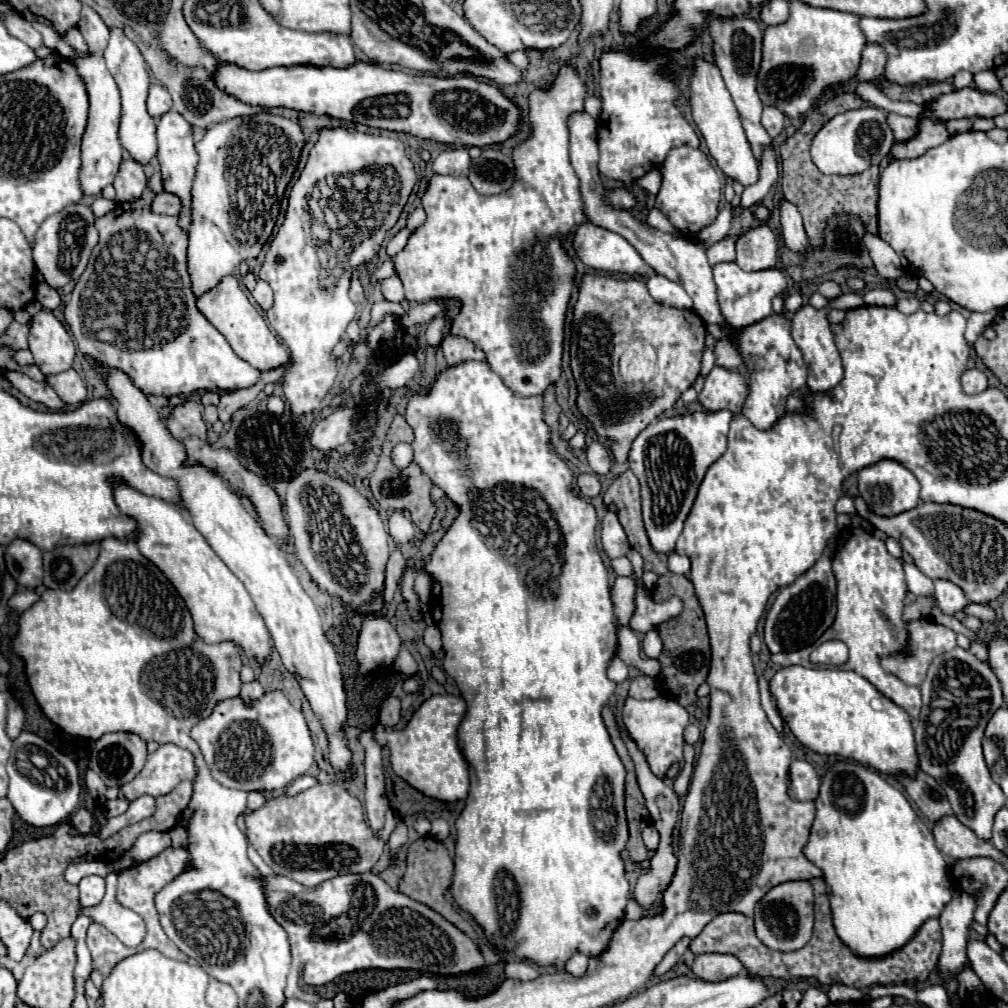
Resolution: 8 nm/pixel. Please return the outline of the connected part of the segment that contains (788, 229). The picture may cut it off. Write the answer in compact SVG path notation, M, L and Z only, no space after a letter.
M784 198L780 200L780 224L782 224L784 244L794 252L804 252L808 248L808 236L802 226L802 216L796 204Z

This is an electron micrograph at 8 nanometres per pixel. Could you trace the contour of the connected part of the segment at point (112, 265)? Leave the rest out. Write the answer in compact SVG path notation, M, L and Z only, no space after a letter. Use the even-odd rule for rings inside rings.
M146 188L144 196L140 196L140 200L134 202L124 202L124 204L116 204L116 208L112 212L108 212L102 218L96 218L96 230L100 232L100 242L96 244L96 248L92 250L90 262L84 270L84 274L80 276L78 284L72 290L72 296L64 308L64 318L76 338L78 350L90 358L92 362L104 366L104 368L116 368L122 370L126 376L132 378L132 382L144 392L144 394L156 394L156 396L180 396L180 394L192 394L196 390L224 390L224 392L232 392L232 390L240 390L240 388L250 388L260 380L260 370L252 368L246 360L242 360L240 356L236 356L236 352L230 348L230 344L226 342L226 338L200 314L200 310L196 308L196 296L192 294L192 286L190 286L190 276L186 270L186 246L188 246L188 234L178 226L178 216L160 216L154 214L150 210L150 204L154 200L154 192L150 188Z

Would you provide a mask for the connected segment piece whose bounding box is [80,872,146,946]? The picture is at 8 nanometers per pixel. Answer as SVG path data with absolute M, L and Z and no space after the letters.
M110 872L106 878L106 894L104 894L102 902L92 908L80 906L80 914L92 918L92 922L106 926L112 934L116 934L120 938L122 944L138 946L146 936L144 920L140 920L140 916L136 916L136 912L132 912L130 908L124 908L122 904L118 904L116 878L118 878L118 874Z

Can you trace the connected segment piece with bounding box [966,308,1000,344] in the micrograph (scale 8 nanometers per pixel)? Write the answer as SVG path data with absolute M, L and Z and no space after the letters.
M992 308L988 312L972 312L968 318L968 328L966 328L966 340L968 344L974 344L976 338L980 336L980 332L984 330L986 322L994 320L994 316L1000 312L1000 308Z

